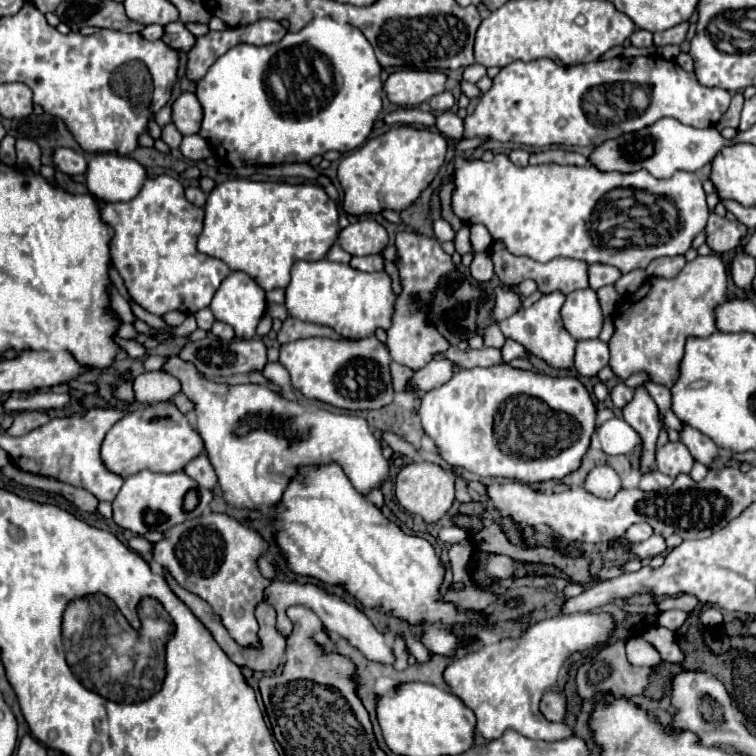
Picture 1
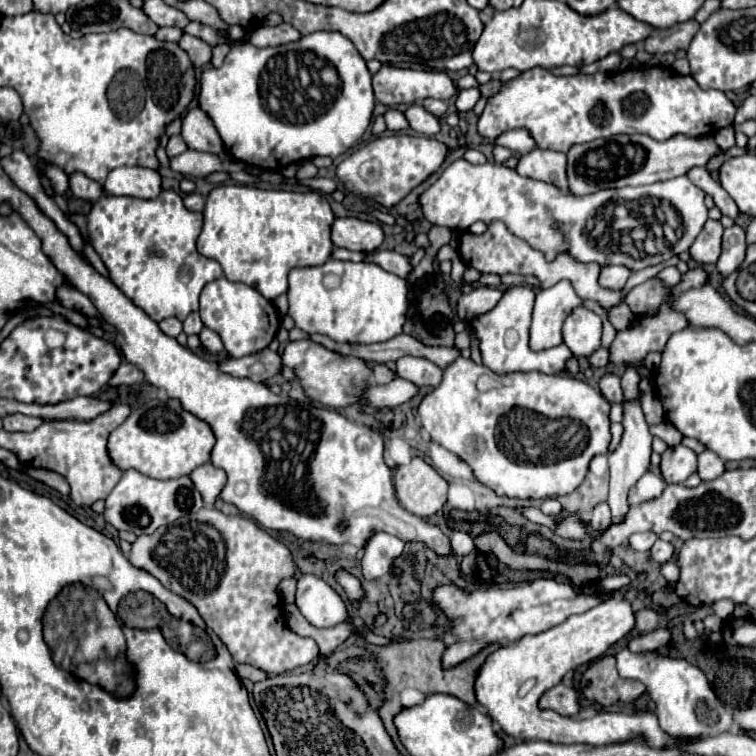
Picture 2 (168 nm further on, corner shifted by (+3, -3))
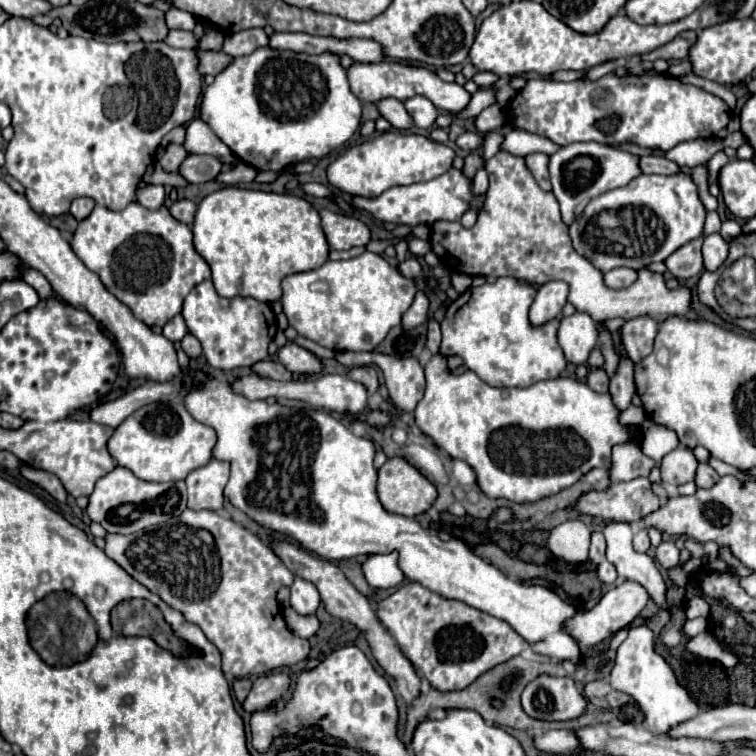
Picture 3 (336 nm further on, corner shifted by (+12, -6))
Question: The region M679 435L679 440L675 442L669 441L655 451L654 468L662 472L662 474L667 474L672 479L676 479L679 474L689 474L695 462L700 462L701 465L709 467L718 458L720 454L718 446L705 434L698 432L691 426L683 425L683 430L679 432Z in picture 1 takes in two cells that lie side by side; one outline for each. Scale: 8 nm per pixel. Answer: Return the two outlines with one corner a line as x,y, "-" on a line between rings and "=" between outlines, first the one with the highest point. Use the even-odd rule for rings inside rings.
683,425
683,430
679,432
679,435
680,441
688,447
688,451
694,457
695,462
709,467
718,458
720,454
718,446
705,434
698,432
691,426
=
679,440
669,441
655,451
655,469
676,479
679,474
689,474
695,464
688,447

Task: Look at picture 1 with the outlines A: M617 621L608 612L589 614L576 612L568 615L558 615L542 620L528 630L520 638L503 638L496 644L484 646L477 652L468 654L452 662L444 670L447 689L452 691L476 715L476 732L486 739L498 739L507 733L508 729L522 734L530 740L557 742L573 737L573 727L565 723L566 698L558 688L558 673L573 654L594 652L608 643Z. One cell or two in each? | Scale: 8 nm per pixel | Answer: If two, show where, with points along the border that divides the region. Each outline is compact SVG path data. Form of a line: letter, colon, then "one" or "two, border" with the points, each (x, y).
A: two, border (557, 688), (549, 688), (543, 694), (539, 710), (551, 721), (564, 721)

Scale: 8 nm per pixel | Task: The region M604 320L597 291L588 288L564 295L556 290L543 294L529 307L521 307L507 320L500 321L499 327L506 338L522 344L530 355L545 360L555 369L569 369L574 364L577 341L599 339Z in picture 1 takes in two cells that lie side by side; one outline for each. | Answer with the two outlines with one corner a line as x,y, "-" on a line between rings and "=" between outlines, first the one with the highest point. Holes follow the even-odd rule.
592,288
575,290
566,295
561,309
564,329
576,341
599,339
605,315
=
558,290
543,294
537,302
529,307
521,307
507,320
500,321
500,330
506,338
519,342
530,355
545,360
551,367
569,369
574,364
577,341
563,326
561,309
565,300
566,295

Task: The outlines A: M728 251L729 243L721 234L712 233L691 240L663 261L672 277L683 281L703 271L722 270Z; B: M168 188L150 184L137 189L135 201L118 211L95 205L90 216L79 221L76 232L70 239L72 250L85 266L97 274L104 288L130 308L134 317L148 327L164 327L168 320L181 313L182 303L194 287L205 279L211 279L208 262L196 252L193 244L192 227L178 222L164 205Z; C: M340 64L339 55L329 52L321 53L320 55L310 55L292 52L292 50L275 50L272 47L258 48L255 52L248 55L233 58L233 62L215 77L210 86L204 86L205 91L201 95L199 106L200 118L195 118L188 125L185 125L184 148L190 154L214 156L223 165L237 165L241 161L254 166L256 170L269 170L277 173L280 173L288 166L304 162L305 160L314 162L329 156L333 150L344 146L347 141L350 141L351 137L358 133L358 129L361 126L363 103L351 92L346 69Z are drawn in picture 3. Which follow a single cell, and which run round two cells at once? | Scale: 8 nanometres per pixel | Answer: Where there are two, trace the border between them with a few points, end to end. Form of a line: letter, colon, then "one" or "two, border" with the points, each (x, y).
A: two, border (703, 237), (700, 250), (705, 270)
B: two, border (134, 201), (150, 209), (164, 206)
C: two, border (200, 117), (219, 139), (239, 160)

